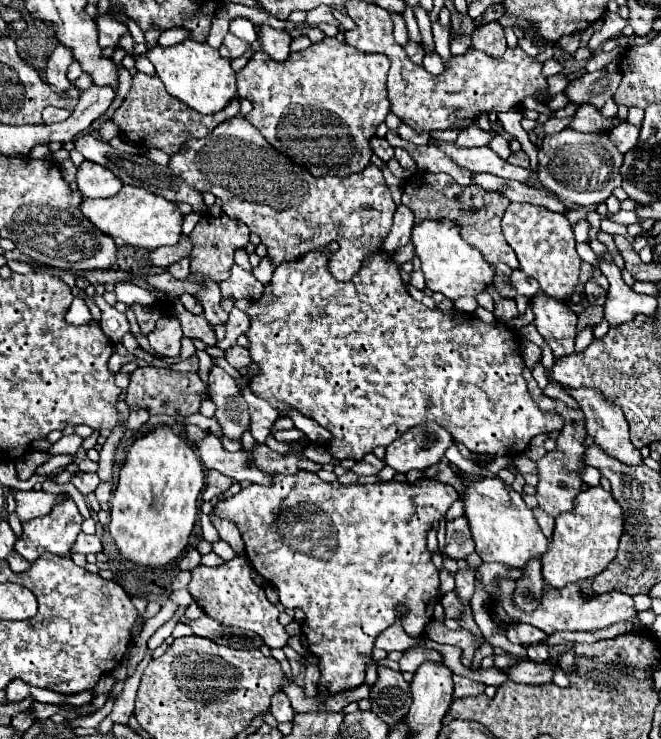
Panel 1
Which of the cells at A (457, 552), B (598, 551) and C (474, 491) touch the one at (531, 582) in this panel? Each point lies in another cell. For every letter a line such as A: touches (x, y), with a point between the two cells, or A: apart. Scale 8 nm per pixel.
A: apart
B: touches (540, 572)
C: touches (529, 561)

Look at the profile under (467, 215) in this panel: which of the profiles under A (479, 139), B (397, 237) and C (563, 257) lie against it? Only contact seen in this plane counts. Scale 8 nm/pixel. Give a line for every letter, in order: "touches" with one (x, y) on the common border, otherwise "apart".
A: apart
B: touches (411, 210)
C: touches (505, 239)

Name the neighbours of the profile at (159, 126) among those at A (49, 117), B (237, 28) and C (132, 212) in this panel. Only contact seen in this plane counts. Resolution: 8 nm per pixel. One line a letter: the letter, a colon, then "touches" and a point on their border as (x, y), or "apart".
A: apart
B: apart
C: apart

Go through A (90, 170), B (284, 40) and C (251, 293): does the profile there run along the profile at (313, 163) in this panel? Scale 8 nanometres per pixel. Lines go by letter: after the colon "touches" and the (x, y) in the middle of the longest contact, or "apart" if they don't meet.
A: apart
B: touches (272, 57)
C: apart

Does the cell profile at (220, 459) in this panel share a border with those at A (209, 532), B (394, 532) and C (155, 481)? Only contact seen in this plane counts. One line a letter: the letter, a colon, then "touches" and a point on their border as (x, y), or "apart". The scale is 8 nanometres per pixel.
A: apart
B: touches (263, 484)
C: touches (199, 456)

